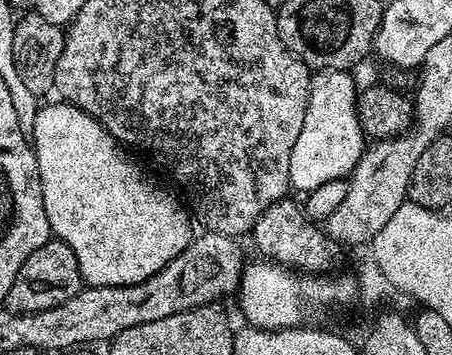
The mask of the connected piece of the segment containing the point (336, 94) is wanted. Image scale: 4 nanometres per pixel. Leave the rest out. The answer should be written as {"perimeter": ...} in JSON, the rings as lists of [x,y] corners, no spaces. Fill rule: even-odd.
{"perimeter":[[[317,70],[312,74],[306,120],[302,120],[302,132],[298,132],[294,152],[290,152],[293,191],[316,190],[327,182],[347,179],[364,157],[366,133],[356,111],[358,86],[352,83],[352,76],[346,70]]]}

